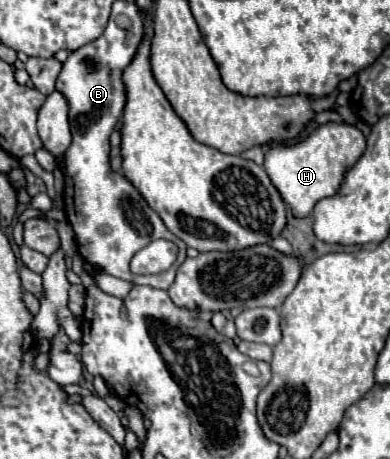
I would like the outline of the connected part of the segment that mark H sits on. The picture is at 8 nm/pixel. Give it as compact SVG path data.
M326 123L298 143L274 145L264 155L264 169L292 215L302 219L312 215L312 207L320 199L332 197L336 195L336 191L340 191L344 173L360 159L364 147L366 139L356 127L348 123Z

